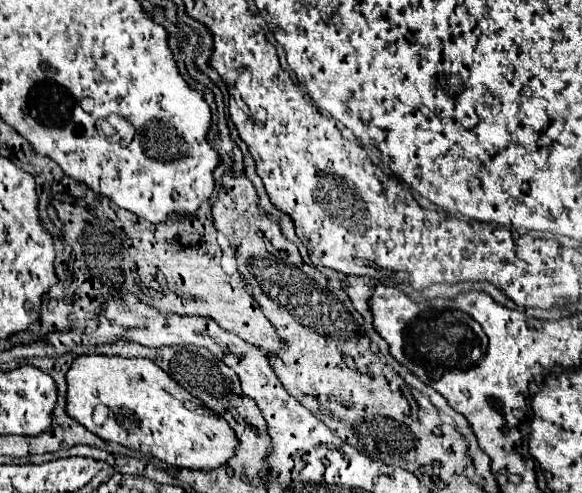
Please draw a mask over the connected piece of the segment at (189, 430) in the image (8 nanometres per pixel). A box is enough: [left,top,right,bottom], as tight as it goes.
[67,355,239,469]

